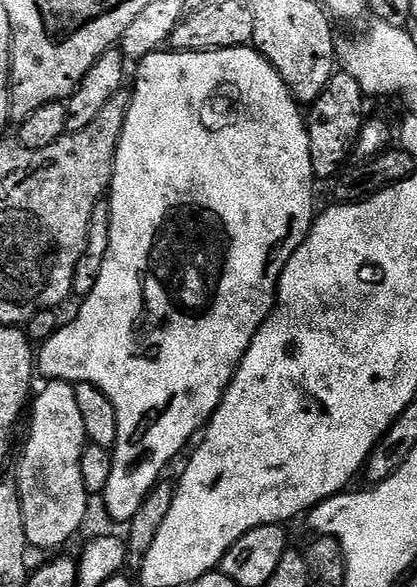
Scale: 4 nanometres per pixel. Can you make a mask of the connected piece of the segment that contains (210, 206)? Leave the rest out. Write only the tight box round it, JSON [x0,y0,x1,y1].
[37,47,317,522]

